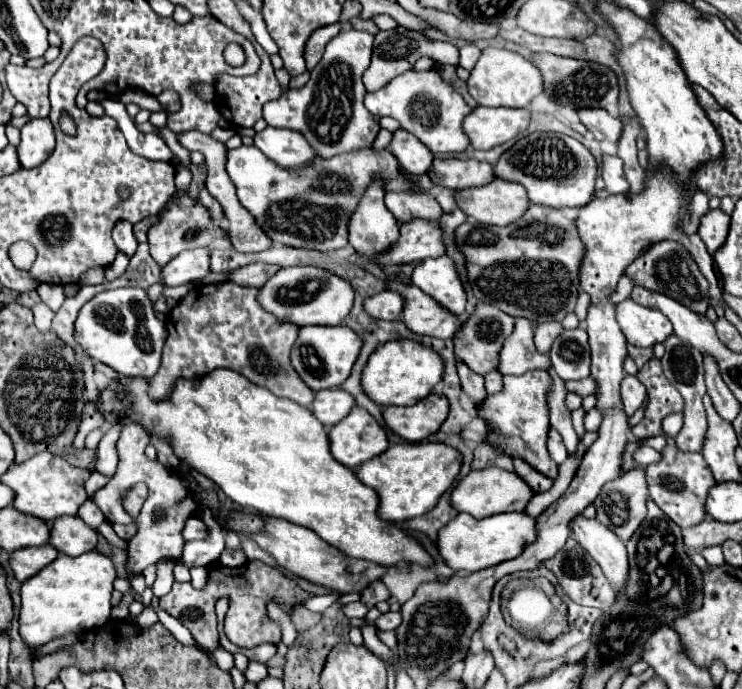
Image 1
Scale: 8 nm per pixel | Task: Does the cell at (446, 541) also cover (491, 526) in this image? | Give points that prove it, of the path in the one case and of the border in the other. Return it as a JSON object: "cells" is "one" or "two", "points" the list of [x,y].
{"cells":"one","points":[[468,533]]}

